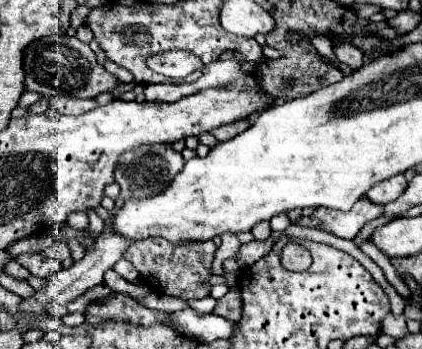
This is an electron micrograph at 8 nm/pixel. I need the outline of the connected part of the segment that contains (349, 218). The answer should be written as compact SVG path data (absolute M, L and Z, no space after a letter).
M360 197L360 201L356 201L356 205L342 213L342 211L334 211L334 209L324 209L318 207L314 209L312 217L320 221L320 229L334 233L342 239L354 239L356 233L372 219L382 215L382 205L372 205L366 197Z

